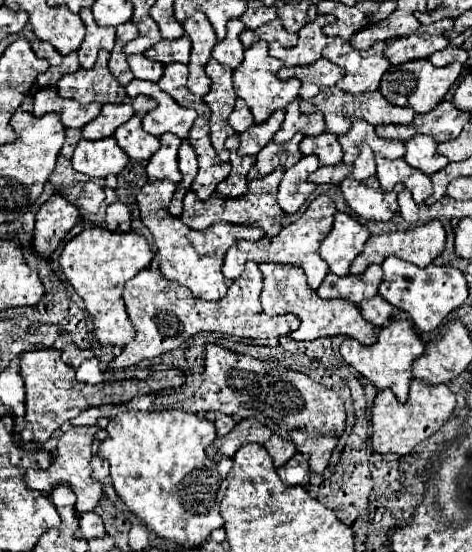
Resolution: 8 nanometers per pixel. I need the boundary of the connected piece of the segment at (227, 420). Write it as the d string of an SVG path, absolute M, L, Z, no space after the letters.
M209 412L205 418L207 418L209 422L215 424L215 428L217 428L217 436L225 436L225 434L229 434L229 430L233 430L233 426L235 426L235 420L233 420L231 416L227 416L227 414Z

